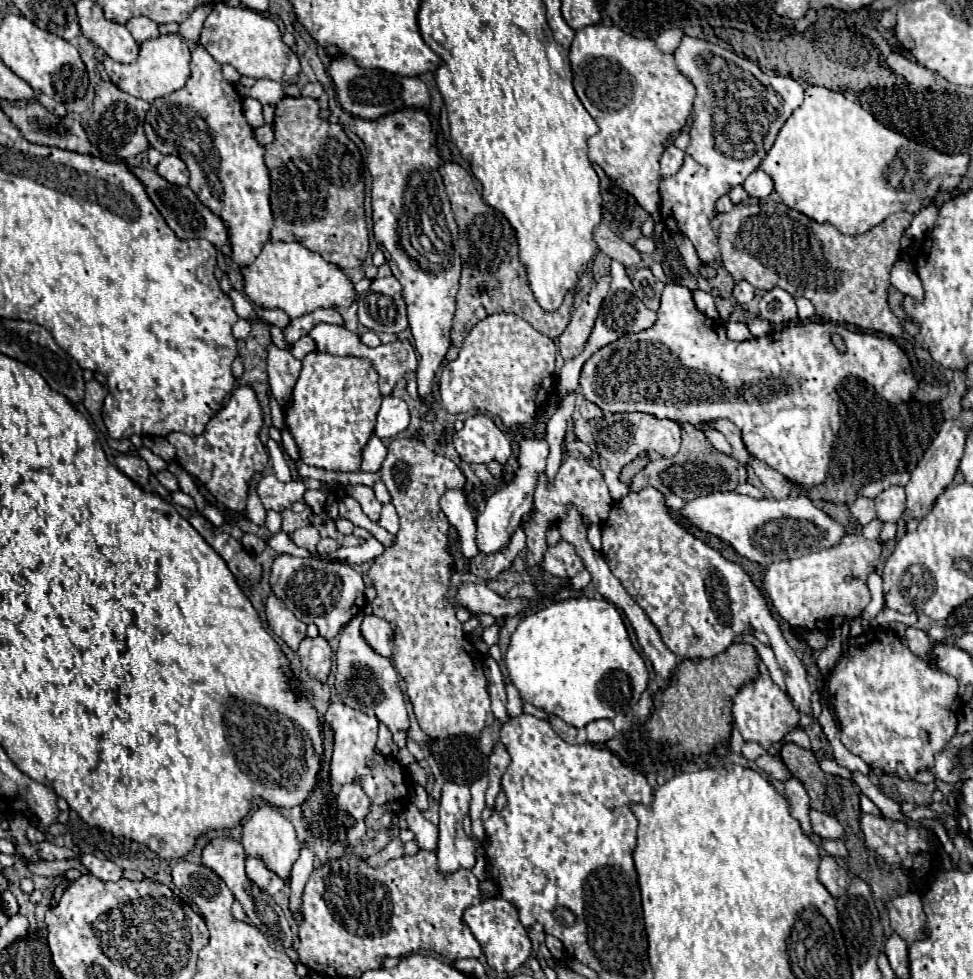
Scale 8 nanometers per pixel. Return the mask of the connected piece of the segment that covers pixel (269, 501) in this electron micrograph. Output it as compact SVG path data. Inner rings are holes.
M274 474L270 476L262 476L262 480L258 482L258 496L264 504L266 510L276 510L282 512L286 508L290 508L294 502L304 498L306 492L306 484L304 482L280 482L276 480Z

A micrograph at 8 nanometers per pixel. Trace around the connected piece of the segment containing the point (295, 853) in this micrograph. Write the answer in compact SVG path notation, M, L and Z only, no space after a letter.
M264 804L260 806L244 824L242 824L242 846L246 856L252 858L260 858L264 862L264 866L274 872L278 878L282 878L284 882L290 882L290 872L292 872L292 864L298 860L300 856L300 842L296 840L296 832L294 826L272 806Z

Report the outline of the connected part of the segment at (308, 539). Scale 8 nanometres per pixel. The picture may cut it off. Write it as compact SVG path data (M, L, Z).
M308 524L293 533L292 541L298 547L313 553L316 551L317 544L320 541L320 534L315 526Z

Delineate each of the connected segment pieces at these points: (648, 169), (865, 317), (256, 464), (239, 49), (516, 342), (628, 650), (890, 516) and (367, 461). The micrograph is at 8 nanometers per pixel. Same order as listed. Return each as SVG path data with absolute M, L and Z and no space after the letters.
M594 24L576 30L568 58L574 74L574 90L584 108L600 126L600 132L588 138L590 162L598 164L616 186L632 194L644 210L658 212L660 208L658 184L662 180L658 160L666 148L668 136L678 134L692 112L694 104L692 82L680 74L680 70L674 64L674 56L660 52L654 40L628 36L616 26Z
M736 204L734 210L726 214L716 214L710 224L718 236L720 262L736 282L746 280L760 290L772 290L774 286L778 286L784 288L794 298L806 296L814 304L816 314L822 316L825 321L838 324L846 322L860 326L864 330L874 330L888 336L900 336L904 328L900 320L894 316L894 312L888 308L888 286L890 286L890 270L900 256L900 238L910 226L912 218L914 218L912 212L896 212L888 216L882 224L870 228L860 236L844 236L834 226L818 224L800 212L786 208L784 204L766 204L762 208L750 204Z
M238 386L228 398L226 406L208 422L202 436L170 432L166 438L176 448L176 458L188 474L206 486L222 506L234 512L242 512L252 476L262 472L268 464L266 446L260 442L262 420L262 408L256 392L250 386Z
M216 4L210 16L206 18L200 44L210 52L210 56L220 64L234 66L240 74L254 80L268 78L280 84L296 82L300 74L298 56L282 42L282 34L270 18L250 8L230 8L226 4Z
M492 314L480 320L460 346L458 358L442 368L440 400L450 414L482 410L498 416L506 432L530 428L536 410L554 386L556 344L516 314Z
M586 596L550 602L528 614L512 632L504 662L508 676L524 702L534 704L548 714L560 716L574 728L584 728L598 718L612 720L616 714L630 712L648 686L646 664L634 650L616 606L606 600L590 600Z
M890 486L876 496L876 512L882 522L898 522L906 510L904 486Z
M372 435L362 452L360 470L363 472L376 472L387 455L387 447L376 435Z

